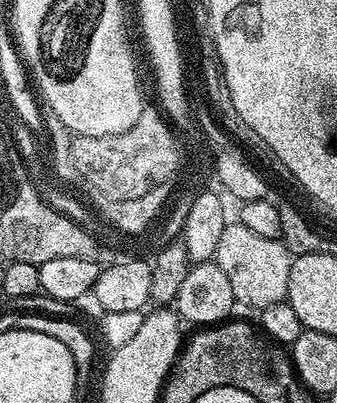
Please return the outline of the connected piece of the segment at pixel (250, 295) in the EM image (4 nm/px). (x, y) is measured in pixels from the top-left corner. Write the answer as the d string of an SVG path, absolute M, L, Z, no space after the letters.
M236 224L224 226L214 260L218 267L222 267L226 279L230 279L230 287L234 290L237 302L241 306L249 305L253 311L259 311L270 307L270 303L278 303L287 298L292 258L293 254L288 252L279 237L266 239L250 231L250 227Z

